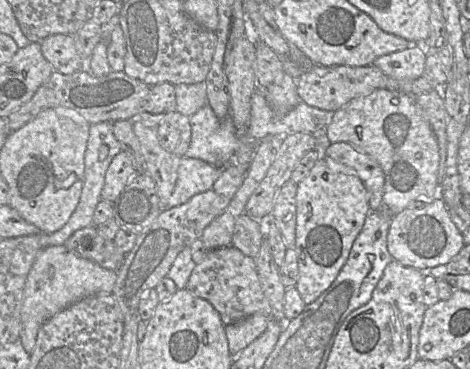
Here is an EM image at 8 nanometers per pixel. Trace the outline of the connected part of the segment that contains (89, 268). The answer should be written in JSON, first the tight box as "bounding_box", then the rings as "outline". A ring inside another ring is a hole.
{"bounding_box":[19,245,116,353],"outline":[[[64,245],[42,248],[31,266],[24,288],[19,340],[25,351],[32,353],[38,331],[49,318],[82,298],[112,294],[116,279],[116,271],[103,268]]]}

